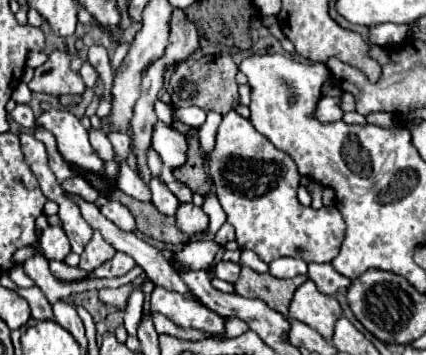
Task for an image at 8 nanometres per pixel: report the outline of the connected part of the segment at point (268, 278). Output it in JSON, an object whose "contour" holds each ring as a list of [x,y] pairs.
{"contour":[[[242,268],[240,278],[234,284],[234,288],[236,288],[236,294],[244,298],[258,298],[266,302],[272,310],[286,316],[296,288],[304,284],[306,280],[308,276],[280,280],[280,278],[274,278],[272,274],[256,274],[250,268]]]}

